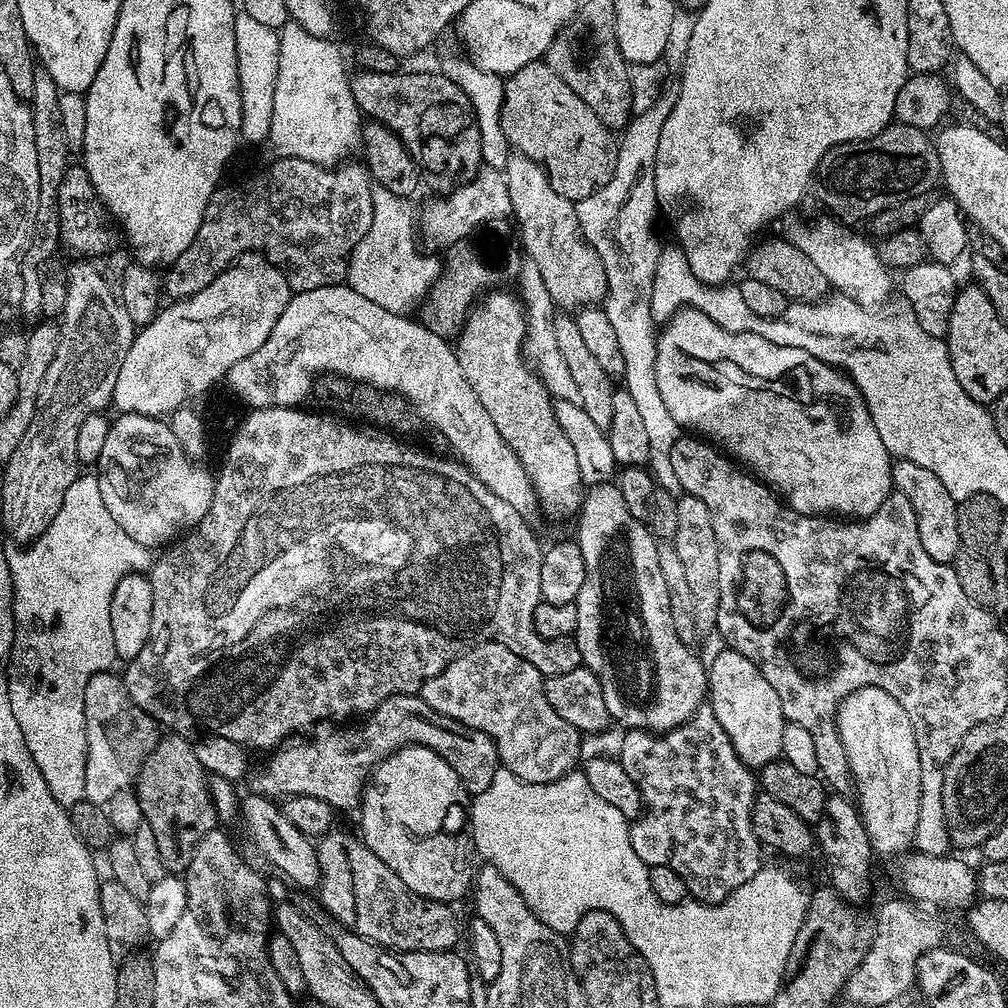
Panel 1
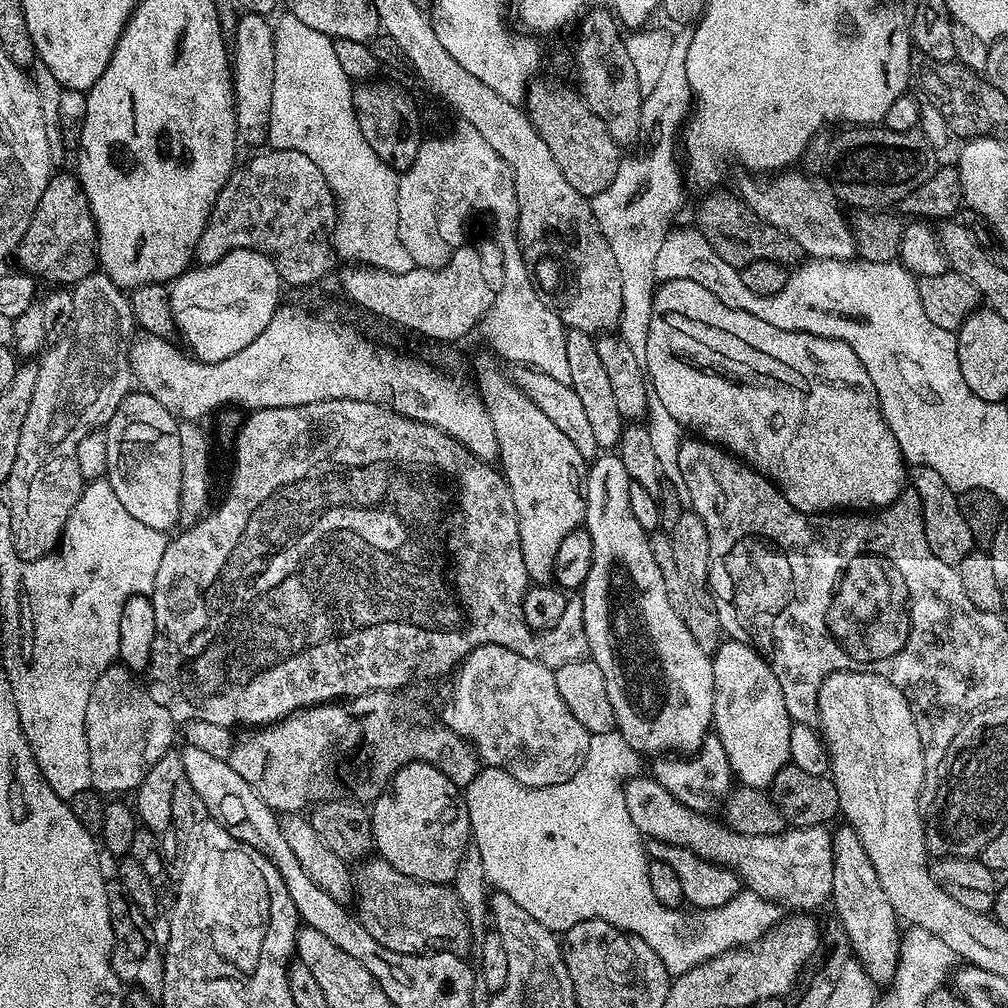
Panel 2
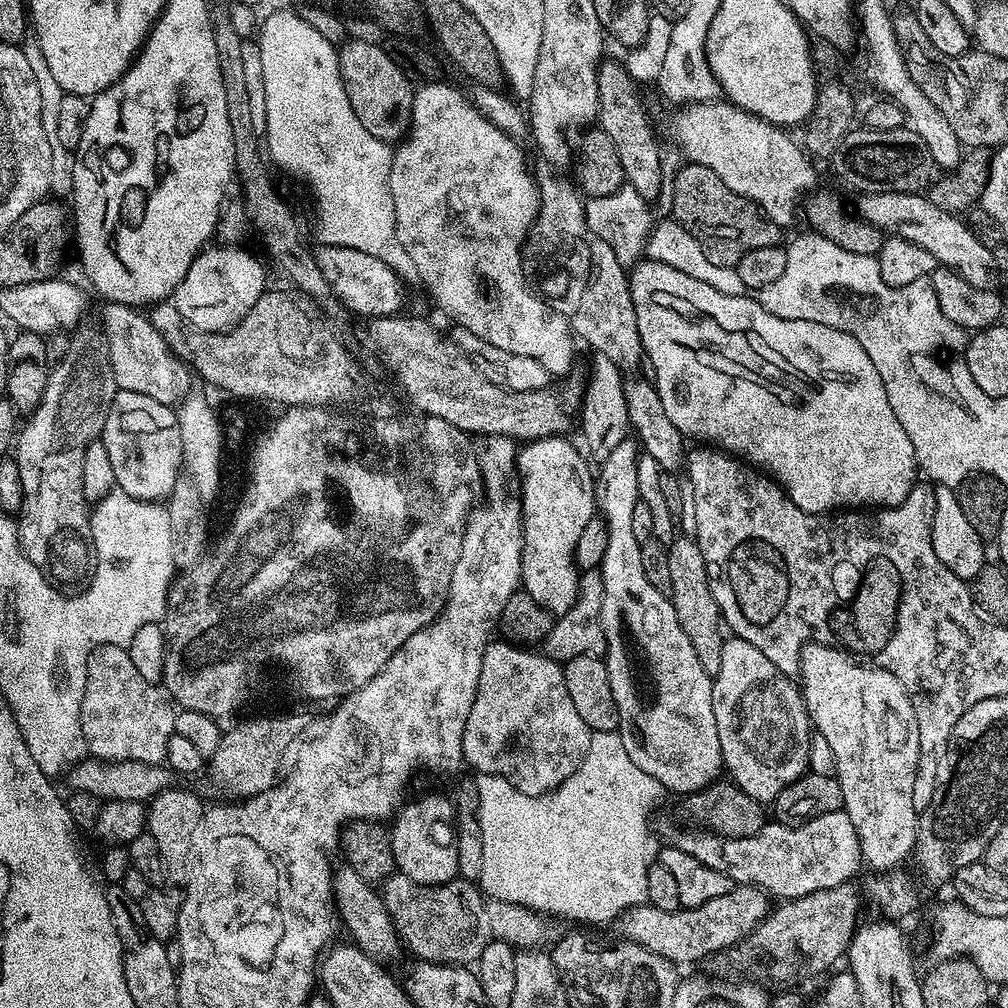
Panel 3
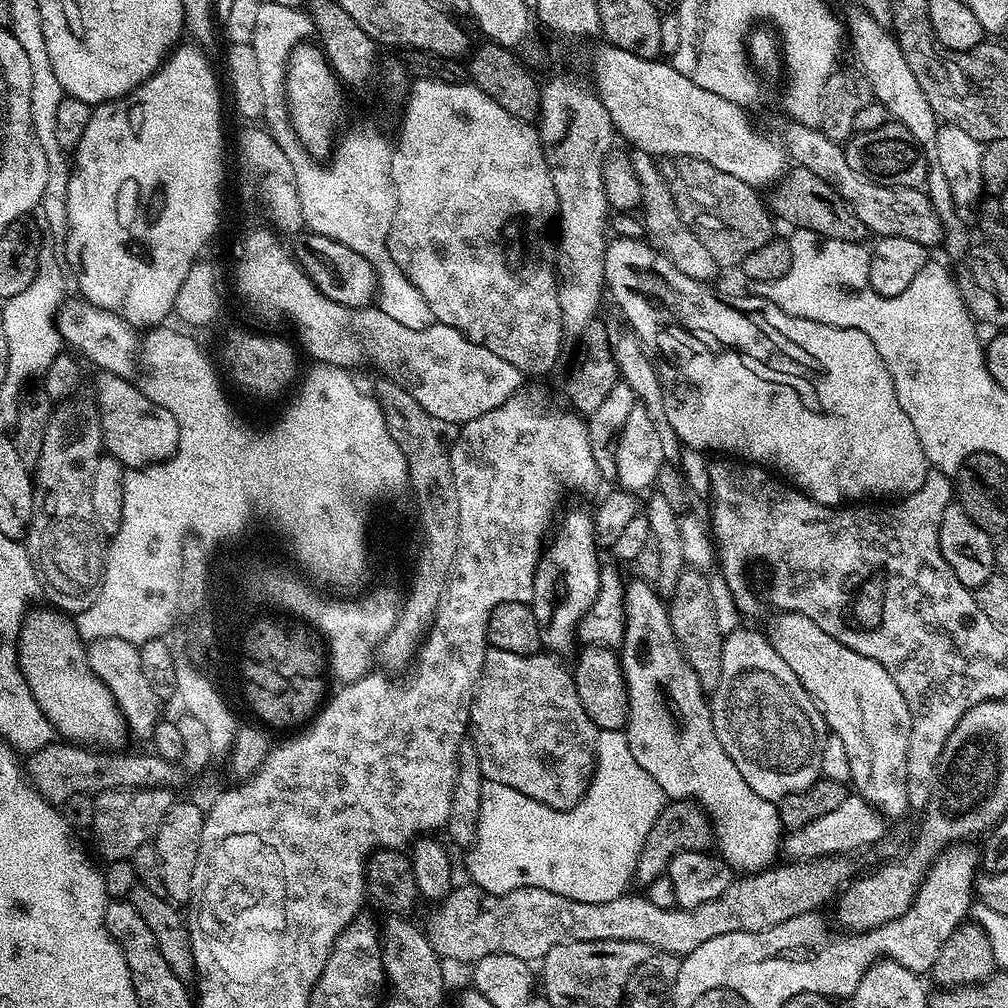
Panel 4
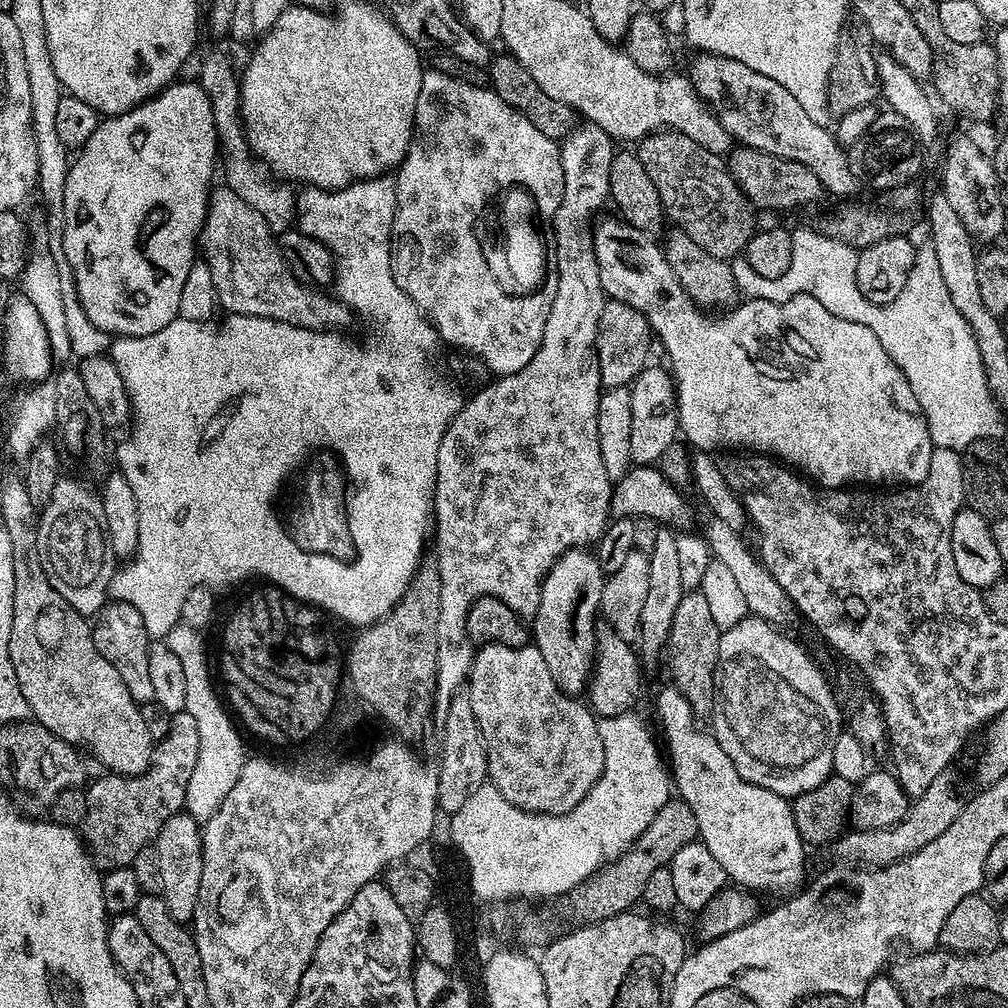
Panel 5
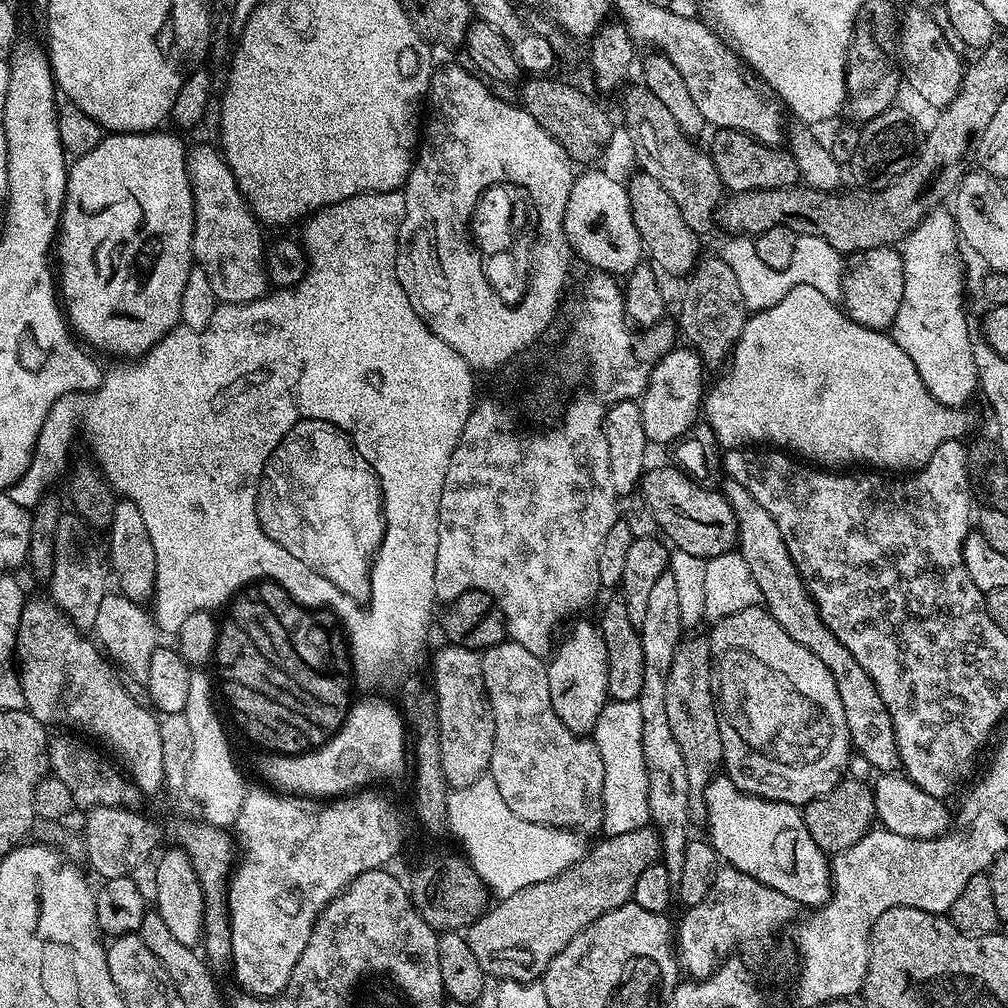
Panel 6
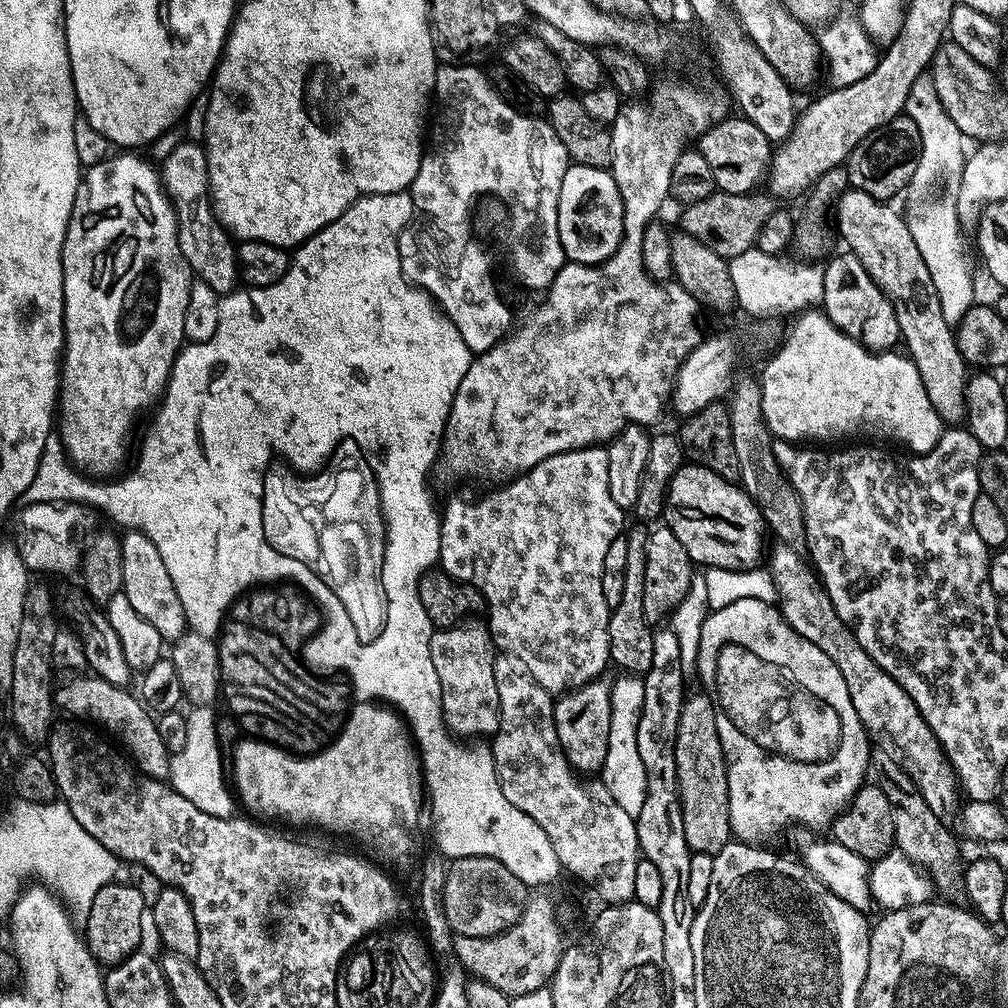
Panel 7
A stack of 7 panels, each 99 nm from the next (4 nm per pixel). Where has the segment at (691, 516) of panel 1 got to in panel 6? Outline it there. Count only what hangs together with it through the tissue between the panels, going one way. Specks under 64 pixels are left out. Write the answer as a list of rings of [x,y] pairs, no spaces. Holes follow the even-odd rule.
[[[688,634],[681,639],[678,650],[674,654],[674,662],[670,662],[670,674],[666,678],[666,718],[670,718],[670,730],[674,733],[674,742],[678,742],[678,750],[682,750],[682,762],[686,762],[686,778],[692,789],[702,790],[712,781],[713,776],[721,771],[724,751],[718,700],[714,695],[712,646],[707,635],[692,635],[696,634]]]

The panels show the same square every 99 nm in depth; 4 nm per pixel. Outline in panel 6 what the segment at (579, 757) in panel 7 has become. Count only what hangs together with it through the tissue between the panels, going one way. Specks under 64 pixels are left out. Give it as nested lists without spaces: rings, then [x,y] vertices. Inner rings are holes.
[[[588,620],[578,621],[564,637],[562,636],[559,637],[546,664],[550,682],[550,702],[554,706],[554,714],[562,718],[569,730],[577,734],[588,734],[595,729],[596,719],[600,717],[604,705],[610,699],[606,642],[599,627]]]

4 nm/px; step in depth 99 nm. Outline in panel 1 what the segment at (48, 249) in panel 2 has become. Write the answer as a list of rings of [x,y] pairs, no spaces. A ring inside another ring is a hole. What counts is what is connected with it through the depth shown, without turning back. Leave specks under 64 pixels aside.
[[[70,166],[65,171],[62,184],[58,186],[57,212],[60,219],[59,243],[64,248],[65,246],[68,247],[73,252],[73,257],[99,258],[98,256],[108,256],[119,244],[122,244],[121,229],[118,227],[112,213],[100,201],[100,196],[94,190],[94,186],[88,177],[88,172],[83,166]]]

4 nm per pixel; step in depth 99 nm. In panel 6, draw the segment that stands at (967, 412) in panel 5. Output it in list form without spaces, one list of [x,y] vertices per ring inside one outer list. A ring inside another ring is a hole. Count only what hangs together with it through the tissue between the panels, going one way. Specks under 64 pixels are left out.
[[[947,207],[932,209],[931,214],[914,229],[902,242],[904,257],[904,297],[902,306],[894,318],[890,335],[894,343],[902,346],[914,362],[926,390],[943,404],[945,408],[963,409],[972,395],[977,395],[976,367],[968,345],[967,324],[969,317],[964,316],[960,307],[964,304],[964,284],[960,281],[960,256],[956,251],[962,248],[962,240],[958,235],[955,215],[947,212]],[[733,235],[725,246],[723,255],[726,257],[730,270],[734,270],[734,278],[738,278],[738,290],[742,290],[742,298],[752,312],[761,312],[780,303],[780,299],[794,287],[795,284],[814,286],[814,290],[822,290],[826,298],[839,301],[844,290],[845,257],[830,242],[822,242],[817,236],[797,236],[794,246],[794,259],[786,270],[770,270],[764,268],[756,253],[756,242],[751,236]]]

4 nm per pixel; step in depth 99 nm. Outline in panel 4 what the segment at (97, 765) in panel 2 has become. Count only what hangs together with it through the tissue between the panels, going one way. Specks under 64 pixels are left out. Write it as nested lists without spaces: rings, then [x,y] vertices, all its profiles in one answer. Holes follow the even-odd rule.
[[[102,636],[87,645],[89,664],[94,674],[109,688],[128,725],[133,737],[151,737],[154,726],[162,719],[160,704],[162,698],[150,686],[146,674],[142,674],[142,658],[140,649],[135,644],[126,642],[117,636]]]

